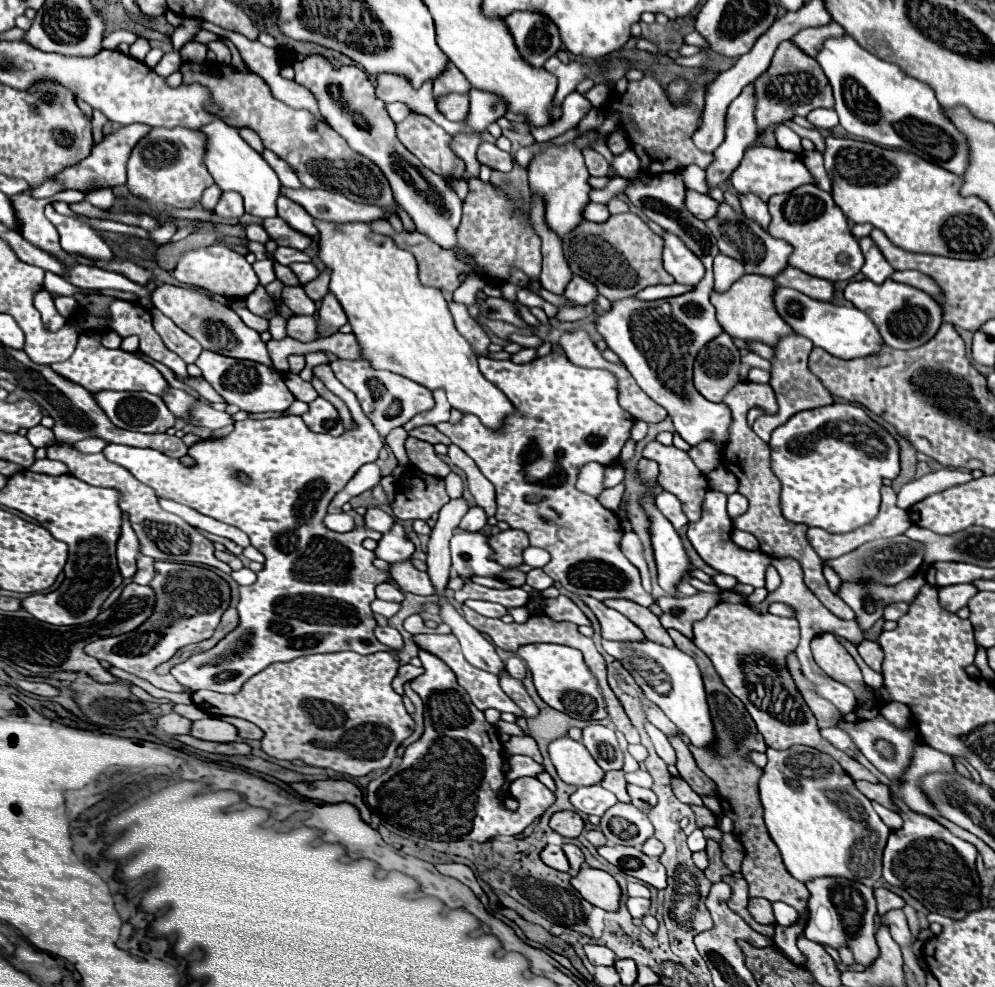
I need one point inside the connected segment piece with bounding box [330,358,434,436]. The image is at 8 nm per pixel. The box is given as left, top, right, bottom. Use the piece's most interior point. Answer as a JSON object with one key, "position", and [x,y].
{"position":[389,400]}

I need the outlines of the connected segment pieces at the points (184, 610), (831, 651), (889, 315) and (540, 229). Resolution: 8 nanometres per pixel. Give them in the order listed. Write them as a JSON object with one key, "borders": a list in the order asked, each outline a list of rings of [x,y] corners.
{"borders":[[[[156,562],[156,576],[150,582],[156,592],[154,614],[134,632],[122,636],[108,636],[88,644],[86,654],[106,660],[116,668],[122,668],[134,676],[146,678],[146,672],[166,660],[170,660],[178,648],[200,642],[212,636],[220,624],[222,614],[230,606],[230,586],[208,566],[184,564],[184,562]]],[[[832,634],[816,636],[812,640],[812,654],[814,654],[814,660],[820,664],[820,668],[828,676],[832,676],[834,680],[846,684],[853,690],[856,700],[858,700],[858,706],[872,704],[874,694],[866,686],[858,664]]],[[[868,278],[854,280],[846,286],[844,298],[850,300],[858,310],[866,312],[872,318],[882,340],[888,346],[900,348],[900,350],[910,350],[910,348],[918,348],[926,344],[938,332],[944,318],[944,312],[940,312],[940,304],[936,304],[932,296],[908,284],[894,282],[892,278],[884,280],[882,284],[874,284]]],[[[532,198],[532,222],[534,222],[536,232],[542,238],[540,282],[546,288],[544,298],[552,302],[554,306],[568,306],[568,300],[564,300],[564,296],[558,296],[558,294],[562,294],[564,288],[568,286],[568,280],[572,280],[572,270],[568,268],[568,262],[564,260],[562,244],[558,236],[552,230],[548,230],[548,226],[544,224],[544,204],[538,198],[536,200]]]]}

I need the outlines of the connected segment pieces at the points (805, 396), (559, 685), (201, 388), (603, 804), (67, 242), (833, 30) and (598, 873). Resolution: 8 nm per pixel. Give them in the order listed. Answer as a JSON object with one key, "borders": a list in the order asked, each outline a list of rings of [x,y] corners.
{"borders":[[[[790,334],[786,338],[782,338],[776,344],[776,358],[772,360],[772,378],[770,378],[770,386],[776,392],[776,400],[778,400],[778,412],[776,416],[762,416],[754,422],[752,430],[764,440],[770,440],[770,434],[774,428],[778,428],[780,424],[784,424],[784,420],[788,420],[792,414],[802,412],[802,410],[810,410],[810,408],[818,408],[818,406],[826,406],[832,404],[834,398],[832,394],[822,386],[822,382],[808,370],[808,356],[812,352],[814,344],[804,338],[804,336],[796,336]]],[[[524,644],[516,654],[526,660],[534,686],[548,706],[580,720],[602,720],[608,716],[600,686],[596,684],[592,672],[588,672],[580,652],[574,652],[574,648],[562,644]]],[[[176,376],[180,382],[184,382],[186,386],[190,386],[192,390],[196,390],[204,400],[208,400],[208,402],[224,402],[220,396],[216,396],[216,392],[212,390],[212,386],[202,378],[202,376],[196,376],[196,378],[192,378],[192,376],[186,376],[186,378],[180,378],[180,376]]],[[[600,784],[596,786],[584,786],[578,788],[572,796],[570,802],[576,806],[576,810],[584,812],[584,814],[596,814],[602,816],[612,804],[616,804],[616,796],[612,796],[612,792],[608,792],[606,788],[602,788]]],[[[52,204],[46,206],[46,218],[56,226],[56,230],[60,234],[60,246],[68,254],[84,256],[92,262],[114,260],[114,254],[112,254],[110,246],[88,224],[84,224],[76,218],[66,218],[66,216],[58,214],[52,208]]],[[[830,22],[828,26],[804,28],[804,30],[798,32],[792,40],[794,40],[796,46],[800,46],[808,56],[818,56],[824,40],[828,40],[828,36],[840,36],[840,34],[844,34],[844,28],[840,28],[836,22]]],[[[582,864],[578,876],[572,878],[572,886],[590,904],[608,912],[618,912],[620,902],[622,902],[622,888],[608,872]]]]}

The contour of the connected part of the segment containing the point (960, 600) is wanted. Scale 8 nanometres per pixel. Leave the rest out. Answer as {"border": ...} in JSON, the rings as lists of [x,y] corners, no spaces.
{"border":[[[960,584],[938,588],[938,596],[940,604],[950,610],[950,612],[958,612],[960,608],[964,608],[968,604],[968,600],[976,594],[976,586],[972,584]]]}

